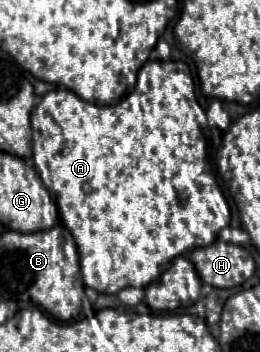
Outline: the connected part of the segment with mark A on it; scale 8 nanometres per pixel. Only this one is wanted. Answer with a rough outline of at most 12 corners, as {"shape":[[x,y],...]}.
{"shape":[[189,66],[65,88],[33,162],[85,286],[145,288],[236,203]]}

